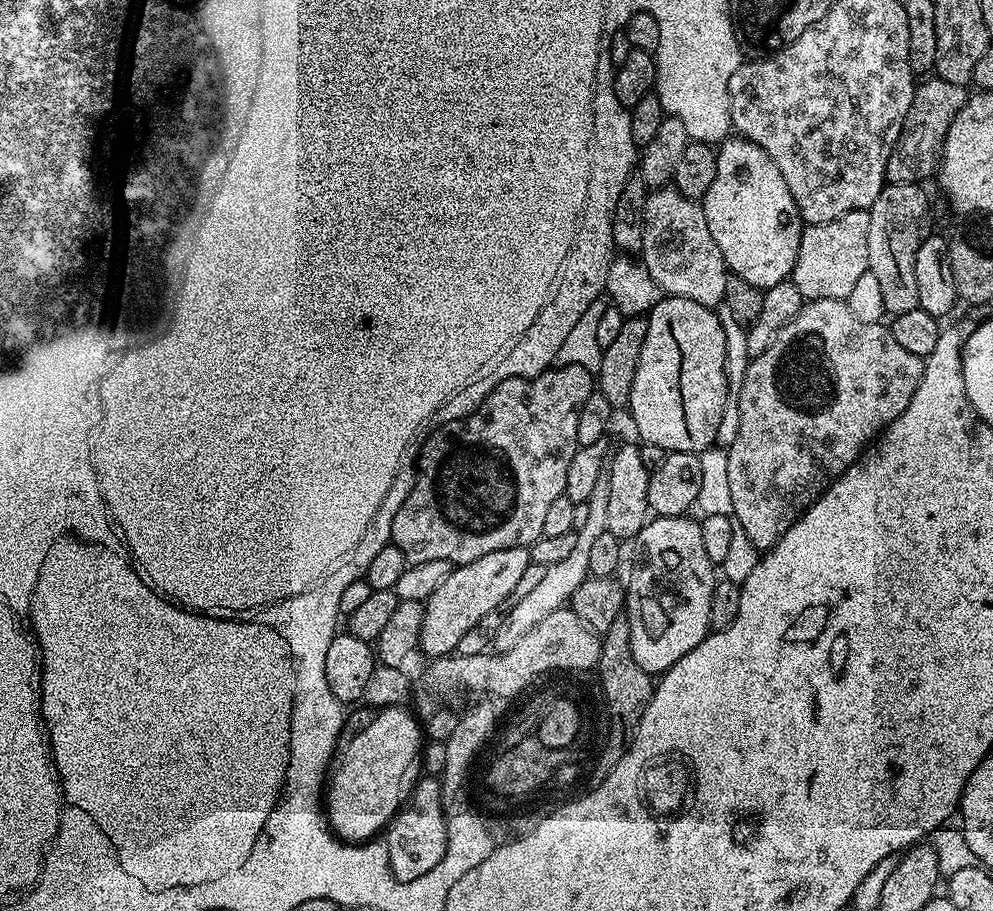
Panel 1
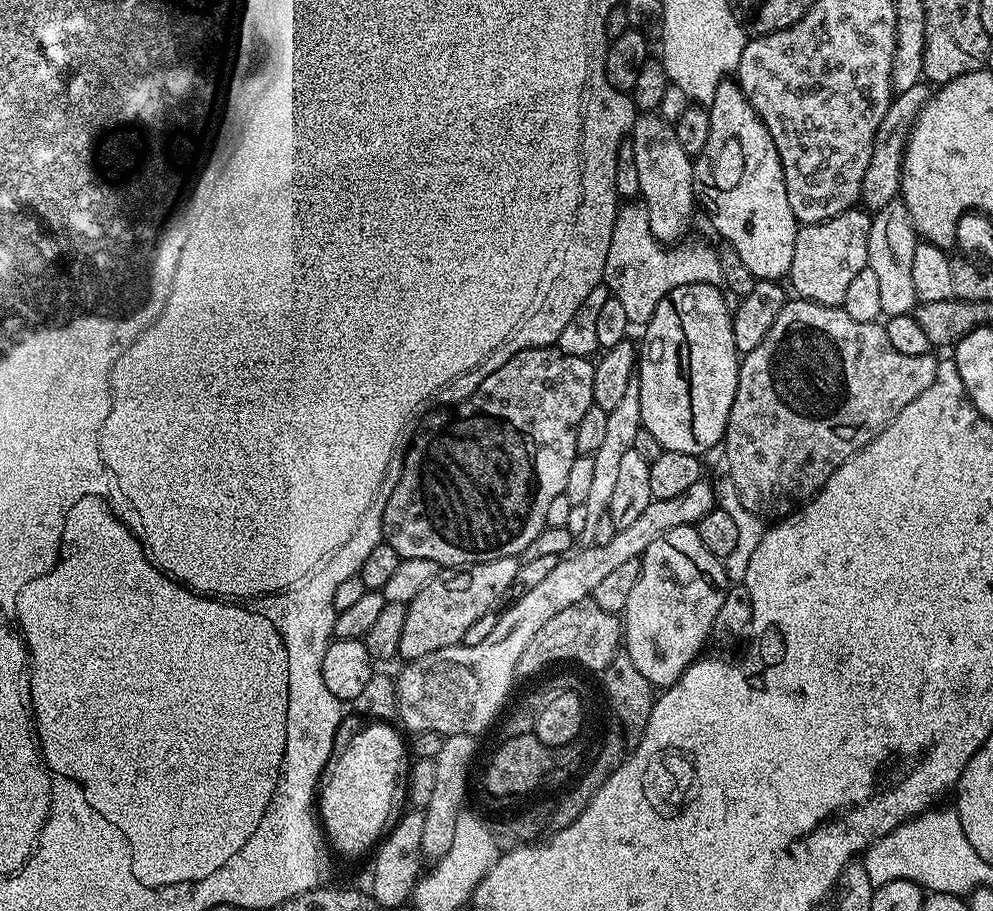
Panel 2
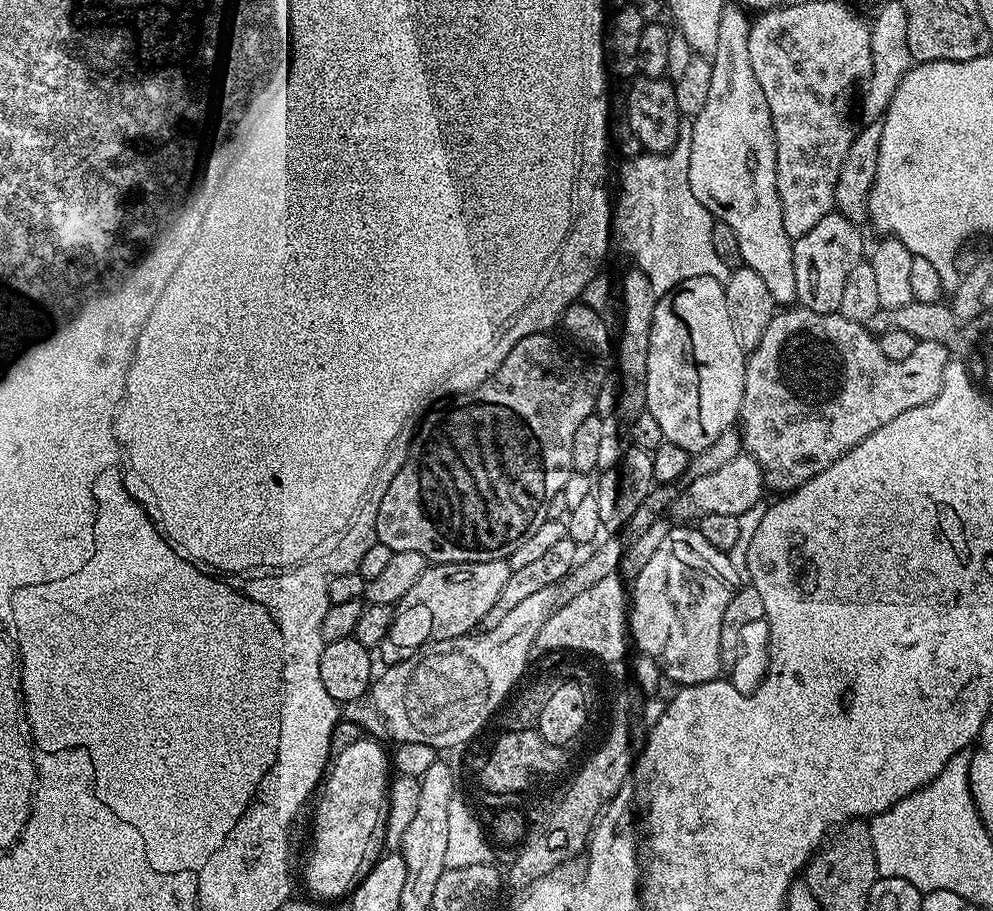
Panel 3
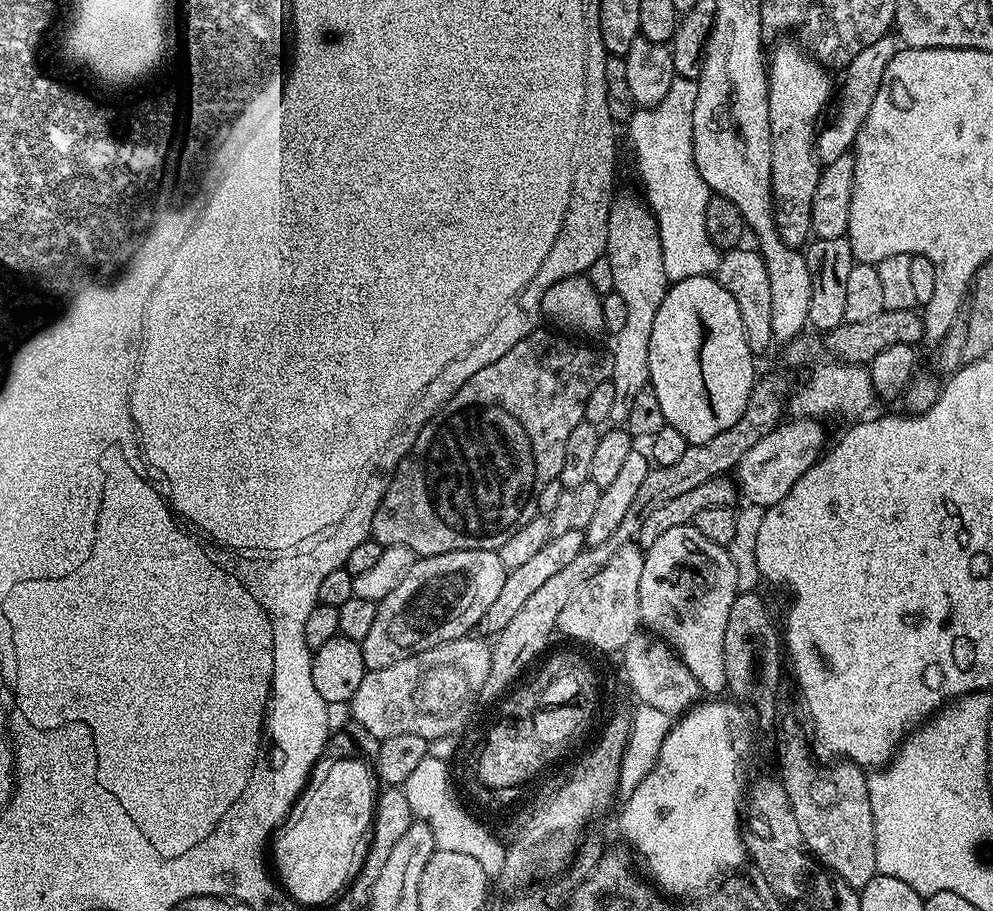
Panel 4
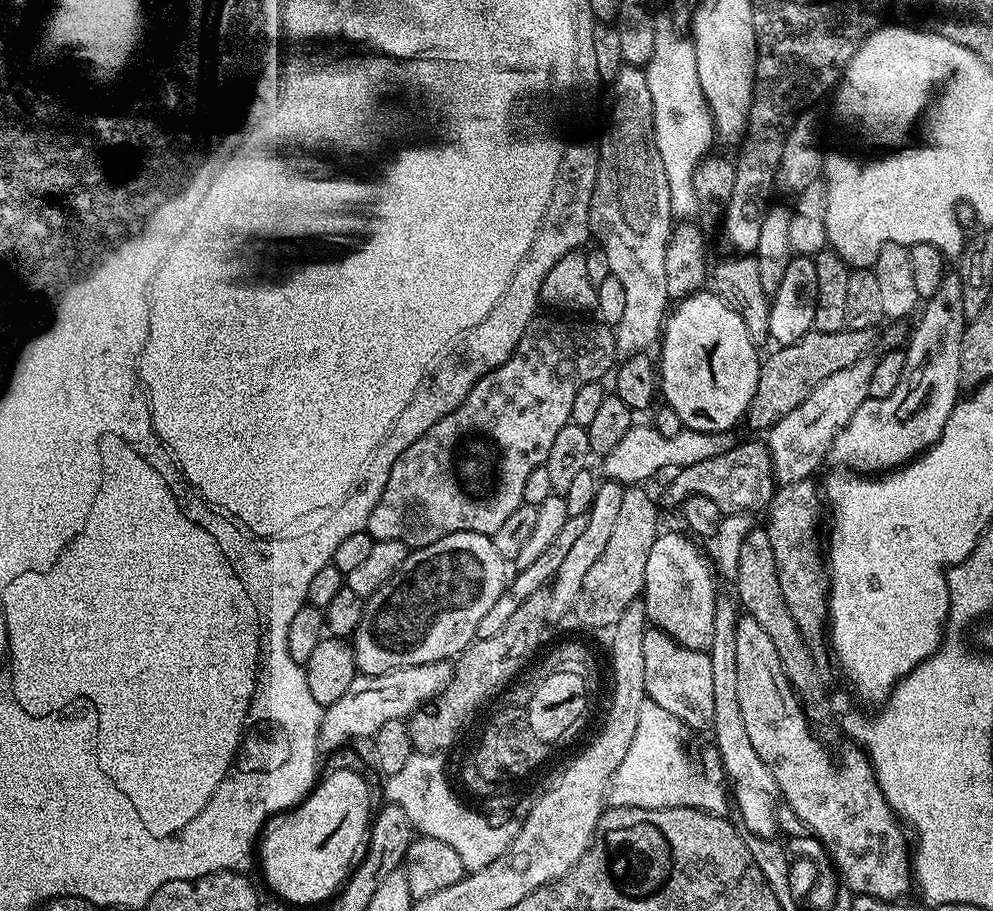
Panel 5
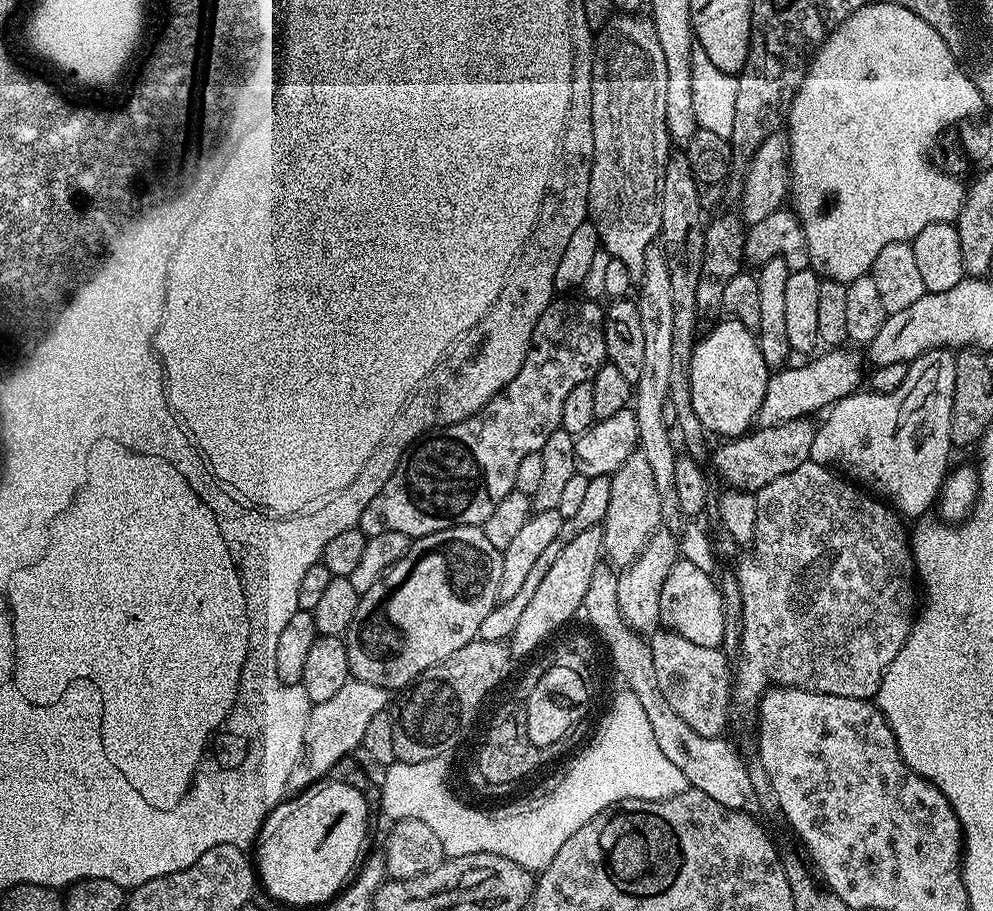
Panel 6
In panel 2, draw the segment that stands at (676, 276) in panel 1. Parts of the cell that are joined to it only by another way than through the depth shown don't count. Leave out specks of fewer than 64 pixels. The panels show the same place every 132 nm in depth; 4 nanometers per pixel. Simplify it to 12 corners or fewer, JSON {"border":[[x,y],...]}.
{"border":[[659,114],[630,133],[653,235],[672,246],[697,211],[693,157]]}

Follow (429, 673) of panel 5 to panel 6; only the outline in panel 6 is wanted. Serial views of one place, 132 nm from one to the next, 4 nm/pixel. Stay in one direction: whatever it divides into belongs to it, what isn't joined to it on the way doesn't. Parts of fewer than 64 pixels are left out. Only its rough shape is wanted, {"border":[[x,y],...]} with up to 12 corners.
{"border":[[352,678],[313,704],[289,789],[311,789],[363,745],[389,689]]}

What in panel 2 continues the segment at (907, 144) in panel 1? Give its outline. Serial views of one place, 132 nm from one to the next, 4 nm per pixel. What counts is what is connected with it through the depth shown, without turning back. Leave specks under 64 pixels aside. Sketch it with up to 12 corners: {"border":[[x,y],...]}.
{"border":[[924,82],[893,95],[860,199],[869,213],[900,196],[904,147],[927,104]]}

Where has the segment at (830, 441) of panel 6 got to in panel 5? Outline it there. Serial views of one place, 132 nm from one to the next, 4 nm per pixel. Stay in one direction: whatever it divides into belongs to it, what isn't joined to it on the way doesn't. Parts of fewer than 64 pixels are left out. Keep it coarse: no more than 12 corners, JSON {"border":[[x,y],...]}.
{"border":[[945,275],[890,398],[869,398],[828,447],[880,474],[942,434],[962,392],[961,283]]}

